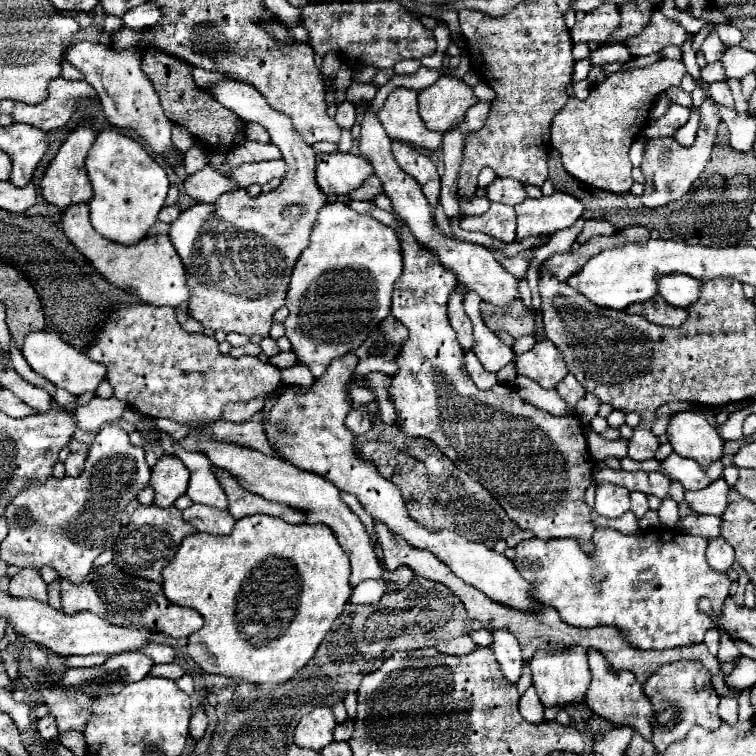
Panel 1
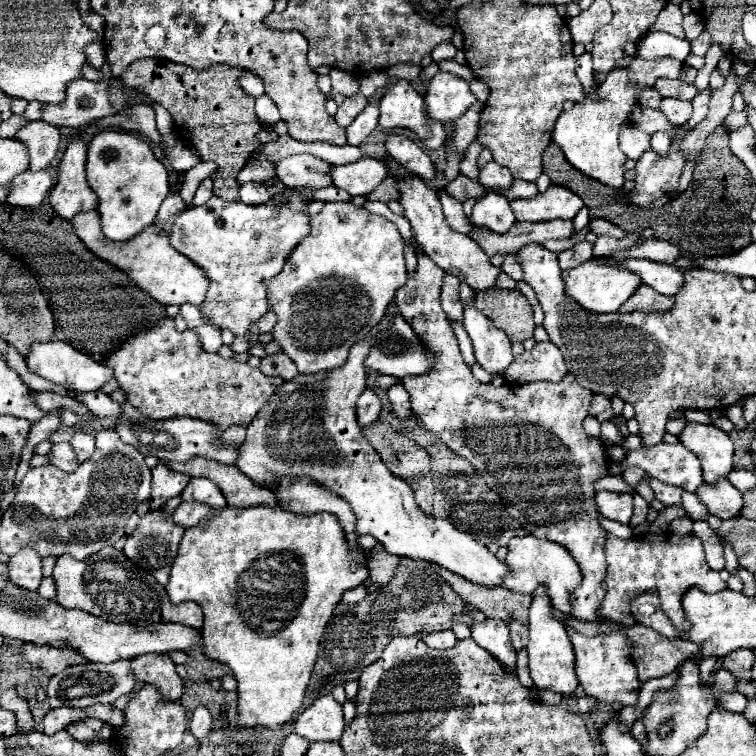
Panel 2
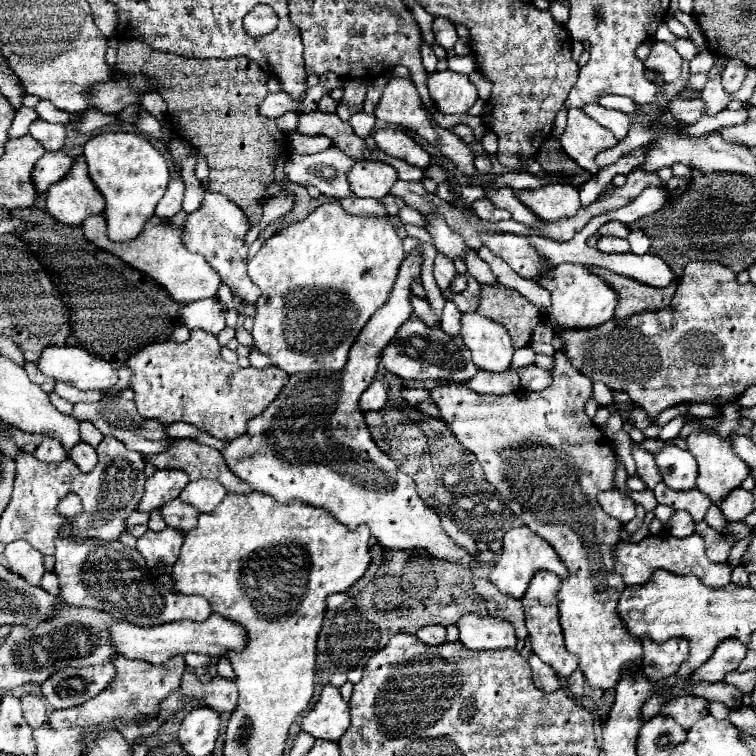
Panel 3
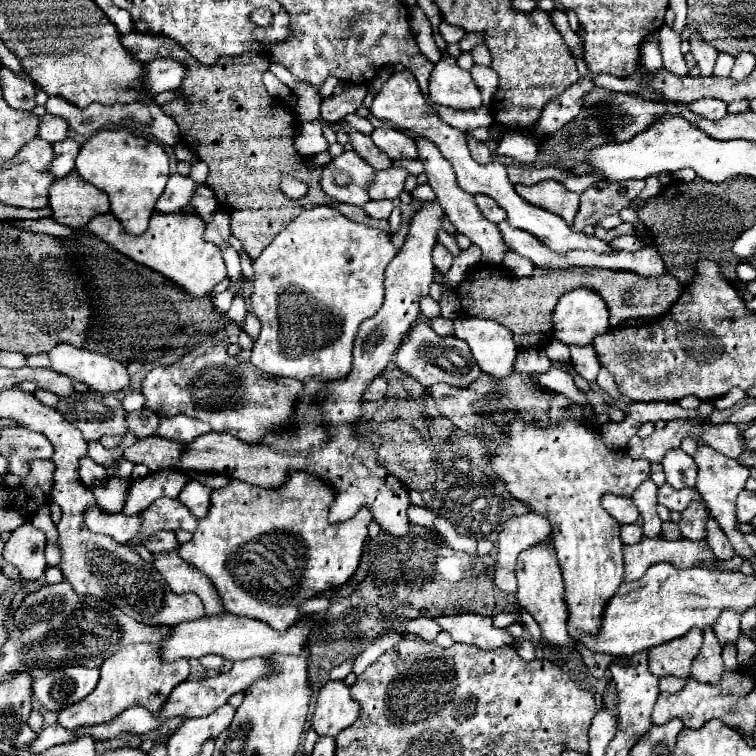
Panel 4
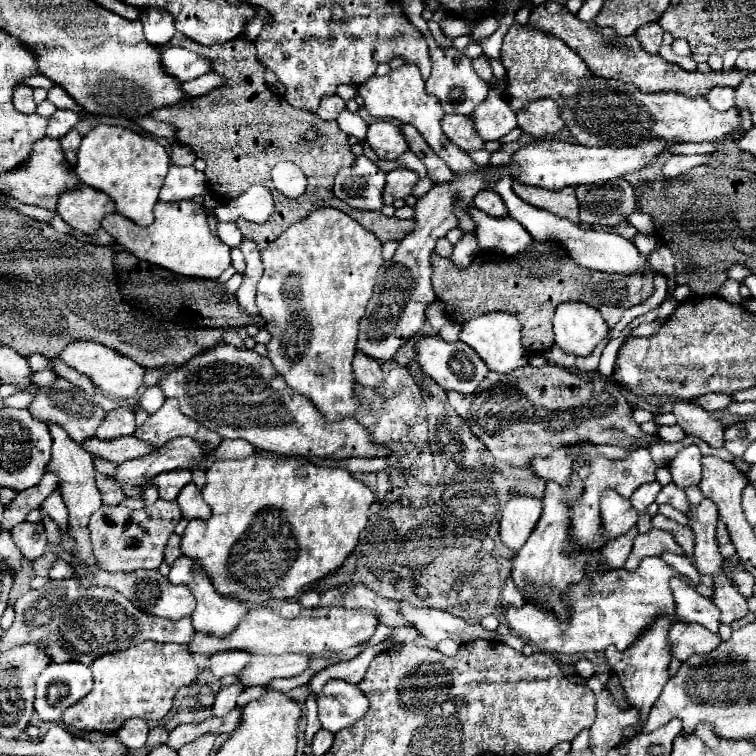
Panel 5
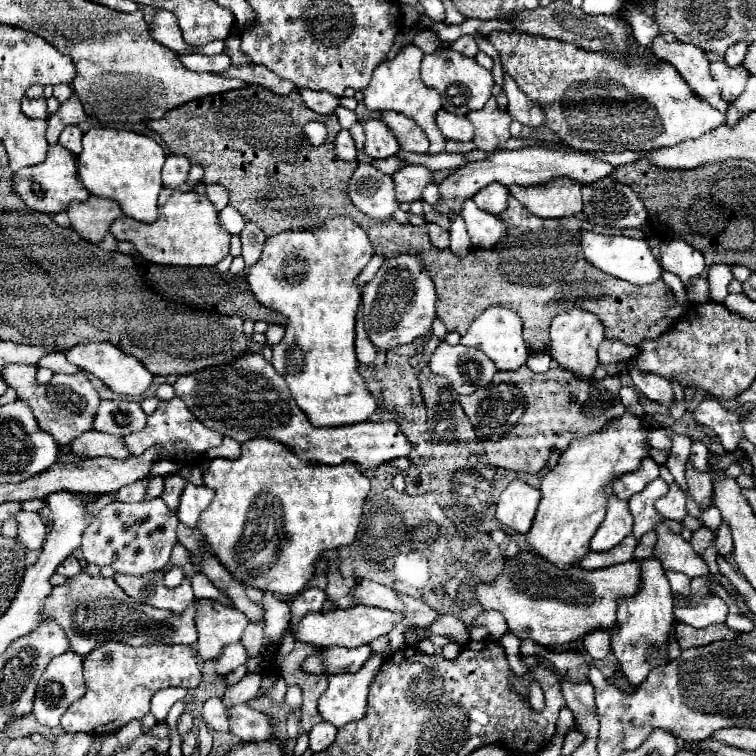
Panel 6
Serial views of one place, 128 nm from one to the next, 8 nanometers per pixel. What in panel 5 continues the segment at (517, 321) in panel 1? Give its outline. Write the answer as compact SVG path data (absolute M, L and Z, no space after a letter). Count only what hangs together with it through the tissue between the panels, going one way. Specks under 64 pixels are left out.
M532 240L532 244L516 256L476 256L468 268L456 268L450 258L442 258L432 252L432 268L432 288L438 300L444 304L450 320L464 324L484 312L508 310L516 314L522 324L522 345L528 352L542 352L552 348L552 316L556 306L562 302L584 302L604 316L608 328L614 328L614 324L628 308L638 306L652 296L656 271L649 263L636 276L588 270L576 262L570 262L566 248L554 240Z

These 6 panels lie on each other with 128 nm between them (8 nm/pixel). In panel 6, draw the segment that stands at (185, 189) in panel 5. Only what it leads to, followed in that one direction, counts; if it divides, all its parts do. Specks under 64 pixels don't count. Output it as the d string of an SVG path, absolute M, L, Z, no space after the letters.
M170 154L166 156L164 168L162 168L162 182L170 188L188 188L186 174L190 170L190 160L186 156Z

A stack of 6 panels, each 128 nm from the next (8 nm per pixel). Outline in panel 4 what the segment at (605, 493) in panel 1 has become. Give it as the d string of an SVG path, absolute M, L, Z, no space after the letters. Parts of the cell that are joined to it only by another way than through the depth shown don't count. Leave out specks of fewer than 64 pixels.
M606 494L602 498L602 506L620 526L638 520L638 508L632 504L630 498L616 496L616 494Z

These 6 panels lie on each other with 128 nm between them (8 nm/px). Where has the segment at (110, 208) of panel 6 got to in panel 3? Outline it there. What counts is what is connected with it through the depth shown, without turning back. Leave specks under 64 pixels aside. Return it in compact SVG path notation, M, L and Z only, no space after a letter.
M76 158L64 180L46 192L46 210L60 224L80 226L88 216L104 212L104 196L92 184L84 158Z

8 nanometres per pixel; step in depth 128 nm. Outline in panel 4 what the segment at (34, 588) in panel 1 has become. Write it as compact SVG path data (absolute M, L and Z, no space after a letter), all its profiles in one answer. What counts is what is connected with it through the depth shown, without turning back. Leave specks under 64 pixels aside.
M26 522L8 538L4 546L4 558L20 570L24 580L38 580L46 568L44 544L44 532Z

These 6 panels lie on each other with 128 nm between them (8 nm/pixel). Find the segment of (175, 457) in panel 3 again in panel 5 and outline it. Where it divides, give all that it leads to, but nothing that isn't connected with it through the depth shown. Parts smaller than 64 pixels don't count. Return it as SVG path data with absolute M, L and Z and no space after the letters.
M122 436L116 440L100 440L100 438L88 438L82 442L84 450L88 450L92 456L106 458L114 464L120 464L124 460L144 456L154 450L154 446L144 444L142 440L136 440L134 436Z

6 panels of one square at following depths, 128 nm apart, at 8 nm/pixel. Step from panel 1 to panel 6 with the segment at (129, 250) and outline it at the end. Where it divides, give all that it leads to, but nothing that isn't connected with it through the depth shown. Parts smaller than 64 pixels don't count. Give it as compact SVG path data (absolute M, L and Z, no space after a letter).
M162 186L158 210L158 220L152 224L120 216L110 228L112 236L132 242L148 262L166 266L216 266L228 254L230 234L220 226L218 210L204 194Z

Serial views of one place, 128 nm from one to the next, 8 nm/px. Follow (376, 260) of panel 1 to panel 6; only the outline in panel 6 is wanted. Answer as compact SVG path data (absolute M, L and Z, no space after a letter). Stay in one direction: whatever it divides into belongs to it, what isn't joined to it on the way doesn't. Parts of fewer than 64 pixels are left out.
M330 218L316 232L268 236L258 262L246 270L246 280L258 302L288 318L284 340L272 350L272 366L284 376L292 398L316 428L368 422L378 408L358 372L354 354L354 322L360 304L354 278L372 254L372 244L356 222Z

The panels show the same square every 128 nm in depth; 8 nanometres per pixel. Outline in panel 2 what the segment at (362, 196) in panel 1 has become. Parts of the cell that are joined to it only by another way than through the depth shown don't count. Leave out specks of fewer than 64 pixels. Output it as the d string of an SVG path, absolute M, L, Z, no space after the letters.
M388 176L384 180L384 184L380 184L380 188L376 188L376 192L368 194L368 200L380 200L380 202L392 202L392 200L400 200L400 190L398 190L398 180Z

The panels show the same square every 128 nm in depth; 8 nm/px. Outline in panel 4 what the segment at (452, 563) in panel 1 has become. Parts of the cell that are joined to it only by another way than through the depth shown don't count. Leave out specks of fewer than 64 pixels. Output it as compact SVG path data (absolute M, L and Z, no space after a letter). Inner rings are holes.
M436 200L426 202L414 216L410 222L410 232L406 236L404 246L400 248L400 252L394 256L394 260L388 264L386 272L384 272L384 304L380 306L380 310L370 316L368 320L364 320L360 324L360 332L354 340L354 366L352 372L346 380L336 380L336 382L318 382L318 380L310 380L304 384L304 392L300 394L300 402L298 402L298 414L304 412L304 416L296 416L296 430L290 432L282 432L282 434L272 434L266 436L262 444L244 444L242 440L236 440L234 436L228 434L204 434L194 438L192 442L184 444L182 452L180 452L180 460L172 466L172 468L180 468L180 470L188 470L188 472L200 472L200 474L216 474L216 476L228 476L228 478L236 478L236 480L244 480L250 484L258 484L258 486L282 486L288 478L290 472L294 470L304 470L310 474L320 476L322 480L330 482L336 490L336 500L330 508L330 522L344 522L348 518L352 518L360 506L368 506L372 510L374 520L390 534L394 536L404 536L408 532L410 520L406 516L410 498L408 492L404 488L404 484L400 482L398 476L388 474L388 470L384 468L384 462L378 458L378 454L374 452L374 448L370 448L368 442L362 442L356 432L354 432L354 424L360 420L360 400L364 394L364 388L374 380L374 376L382 374L382 370L388 366L388 362L392 360L392 356L396 354L396 350L400 348L400 344L404 342L404 338L408 336L408 332L414 328L414 324L418 324L420 318L420 298L428 296L430 284L432 284L432 274L434 274L434 264L432 264L432 246L438 240L438 230L442 228L442 222L446 218L446 212L442 210L442 206ZM310 408L314 408L314 416L310 416ZM324 424L328 428L324 428Z

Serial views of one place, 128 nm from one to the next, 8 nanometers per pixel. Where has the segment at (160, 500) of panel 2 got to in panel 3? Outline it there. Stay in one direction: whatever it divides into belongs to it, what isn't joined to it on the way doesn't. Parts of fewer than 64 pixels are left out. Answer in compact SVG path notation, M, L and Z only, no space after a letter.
M156 470L150 478L146 478L146 490L138 504L138 512L158 510L160 504L174 500L180 496L184 486L188 484L188 474L180 470Z

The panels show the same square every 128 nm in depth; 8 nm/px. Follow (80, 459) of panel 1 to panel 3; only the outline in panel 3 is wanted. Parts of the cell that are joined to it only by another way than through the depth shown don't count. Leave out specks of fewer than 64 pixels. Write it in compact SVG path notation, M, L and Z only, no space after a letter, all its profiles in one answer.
M44 438L34 450L34 458L40 462L62 462L68 456L64 456L64 448L60 448L60 444L56 444L56 440Z

